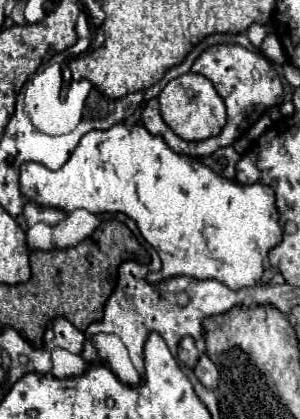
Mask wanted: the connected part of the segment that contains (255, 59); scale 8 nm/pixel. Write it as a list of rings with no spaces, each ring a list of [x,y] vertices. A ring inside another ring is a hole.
[[[215,44],[211,48],[207,48],[191,66],[191,72],[201,74],[205,78],[209,78],[215,86],[215,90],[219,92],[219,96],[223,98],[225,106],[227,106],[227,124],[223,126],[221,134],[211,136],[207,140],[199,140],[199,142],[187,142],[183,138],[179,138],[161,118],[161,110],[159,104],[155,100],[149,100],[143,108],[141,114],[141,122],[143,126],[149,126],[151,134],[161,134],[167,136],[167,144],[175,150],[175,152],[185,152],[189,156],[209,156],[213,154],[219,146],[229,146],[233,144],[261,114],[263,110],[273,108],[275,104],[283,102],[283,84],[273,68],[273,64],[259,52],[255,50],[247,50],[243,46],[237,44]]]

